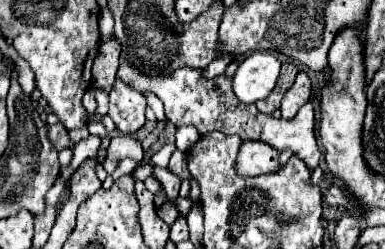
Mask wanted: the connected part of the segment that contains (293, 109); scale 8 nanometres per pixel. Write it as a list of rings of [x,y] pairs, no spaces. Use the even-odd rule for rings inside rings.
[[[299,72],[297,74],[297,78],[295,78],[295,82],[293,82],[293,86],[285,92],[285,96],[283,96],[283,102],[281,102],[281,116],[285,118],[285,120],[289,120],[289,118],[293,118],[295,114],[297,114],[297,110],[303,106],[303,104],[307,104],[307,100],[309,100],[309,96],[311,96],[311,82],[309,82],[309,76],[305,74],[305,72]]]

